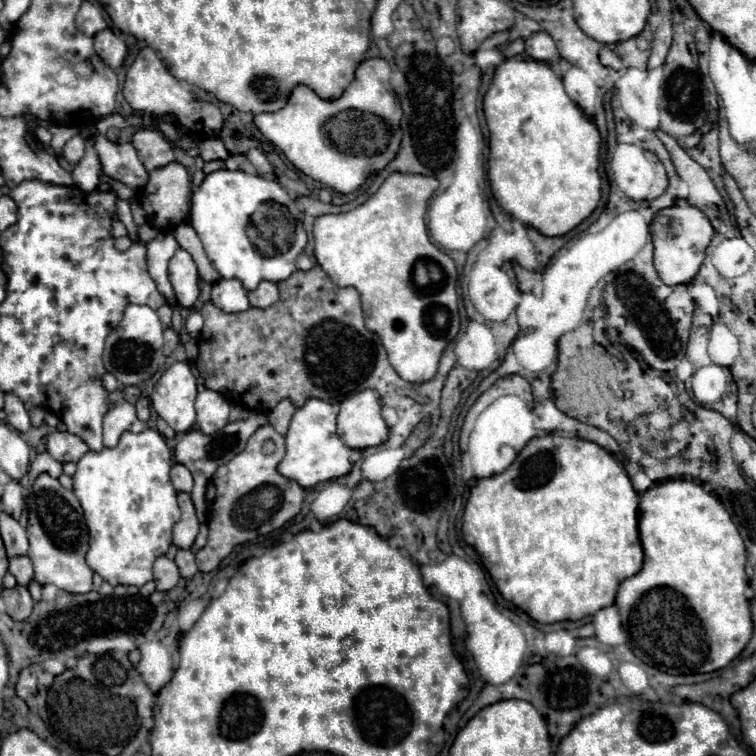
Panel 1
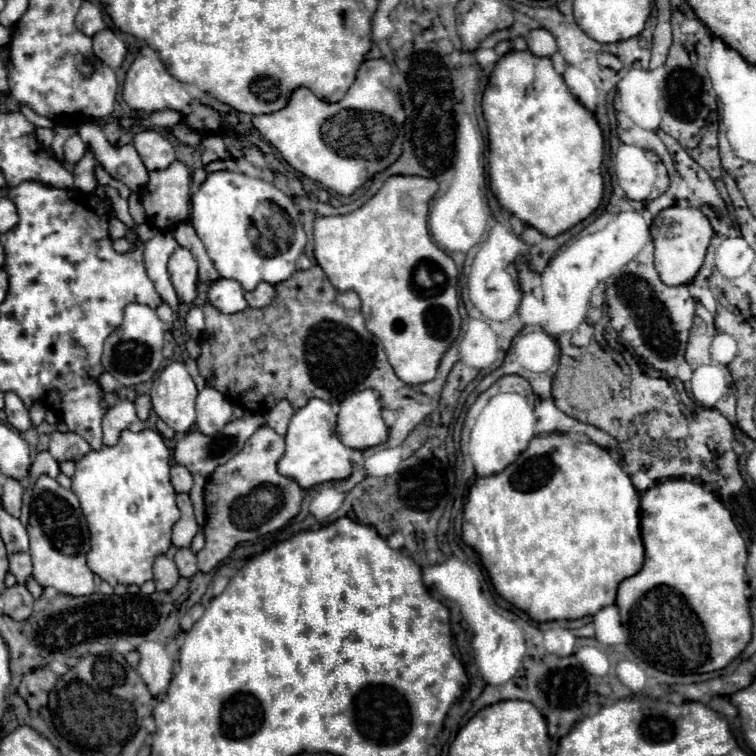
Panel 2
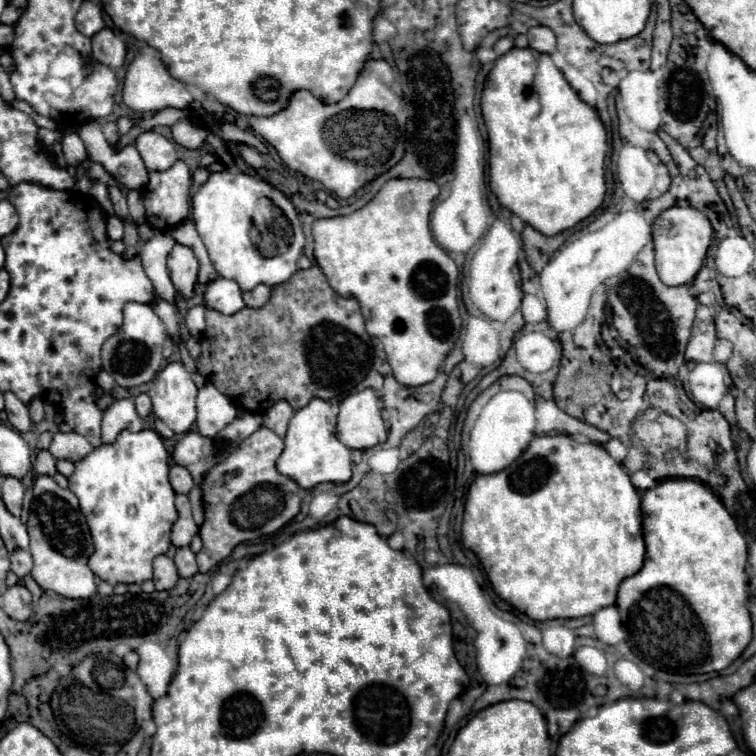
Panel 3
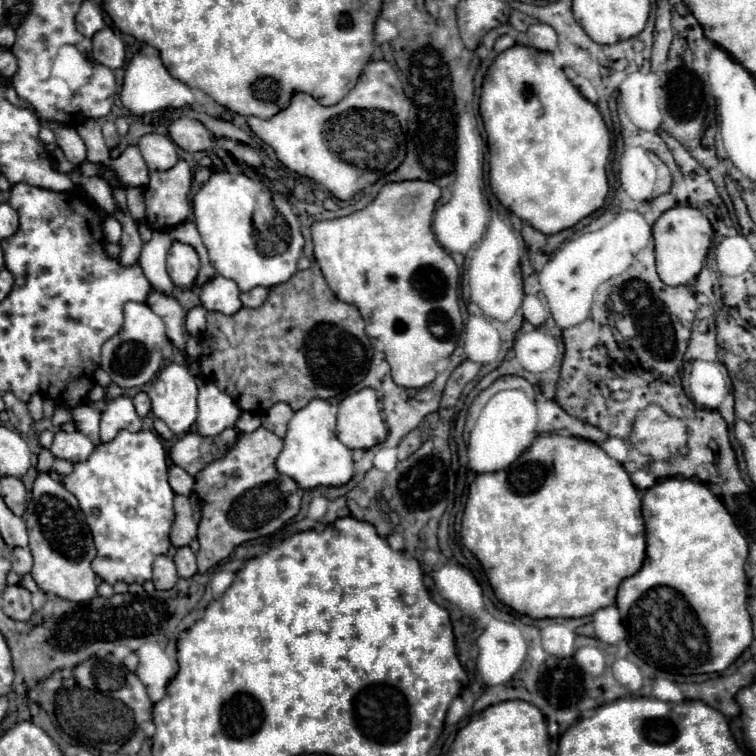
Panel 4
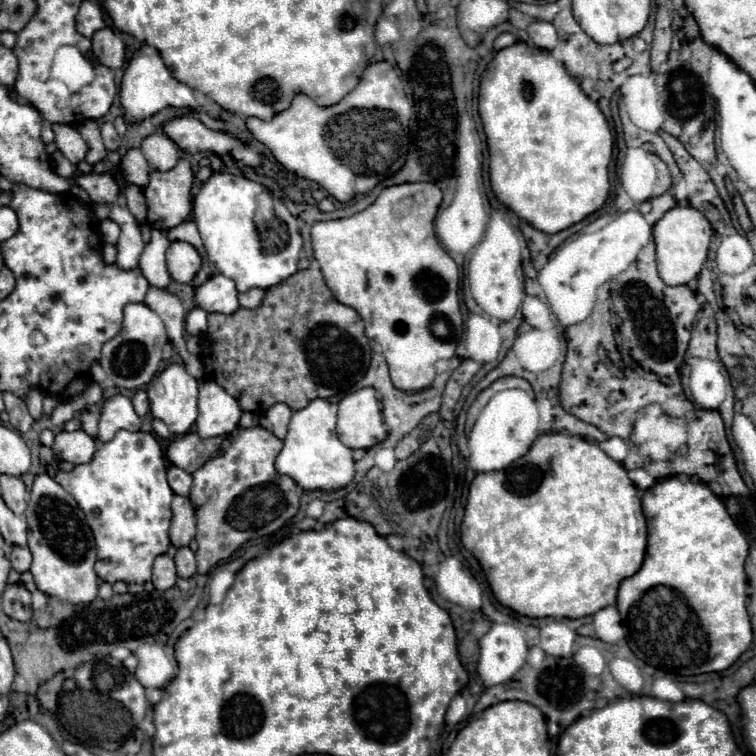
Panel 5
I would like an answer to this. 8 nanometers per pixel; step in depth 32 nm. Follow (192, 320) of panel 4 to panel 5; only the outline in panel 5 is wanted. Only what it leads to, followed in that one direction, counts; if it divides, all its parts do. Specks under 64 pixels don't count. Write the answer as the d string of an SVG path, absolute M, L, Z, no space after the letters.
M194 308L188 316L186 316L186 332L190 336L202 336L208 328L208 322L206 322L206 316L208 312L204 312L202 308Z

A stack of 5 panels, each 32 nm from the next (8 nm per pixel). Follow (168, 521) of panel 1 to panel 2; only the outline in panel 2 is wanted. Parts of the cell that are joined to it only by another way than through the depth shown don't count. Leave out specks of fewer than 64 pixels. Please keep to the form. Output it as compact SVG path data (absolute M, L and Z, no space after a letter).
M124 430L114 446L102 446L100 450L92 450L76 462L76 472L72 476L72 492L78 496L86 524L90 528L92 550L88 554L88 568L102 580L106 580L110 586L142 586L146 580L152 580L154 558L168 552L172 526L180 518L180 510L176 508L176 492L170 484L168 472L170 452L156 430Z

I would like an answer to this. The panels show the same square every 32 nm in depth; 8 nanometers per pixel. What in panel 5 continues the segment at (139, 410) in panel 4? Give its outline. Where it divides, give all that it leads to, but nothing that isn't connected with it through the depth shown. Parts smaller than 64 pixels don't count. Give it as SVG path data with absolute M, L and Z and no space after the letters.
M138 390L132 398L132 404L134 404L134 410L138 416L144 416L148 410L150 410L150 404L148 404L148 398L146 398L146 392L144 390Z

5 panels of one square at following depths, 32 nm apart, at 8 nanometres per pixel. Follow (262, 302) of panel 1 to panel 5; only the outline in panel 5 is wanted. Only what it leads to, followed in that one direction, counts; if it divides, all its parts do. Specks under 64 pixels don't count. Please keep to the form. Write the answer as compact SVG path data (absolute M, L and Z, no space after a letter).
M252 288L248 292L238 294L238 302L240 302L242 308L256 308L256 306L260 306L262 298L264 298L264 290L260 290L260 288Z

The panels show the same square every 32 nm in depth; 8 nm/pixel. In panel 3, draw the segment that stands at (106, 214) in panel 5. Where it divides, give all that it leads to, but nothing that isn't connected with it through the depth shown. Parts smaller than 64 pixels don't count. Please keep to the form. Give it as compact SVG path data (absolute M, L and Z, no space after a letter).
M132 220L124 222L124 236L122 236L122 240L126 244L126 250L124 250L122 258L126 258L126 260L134 258L138 254L138 250L140 250L140 236L138 236L136 224Z

